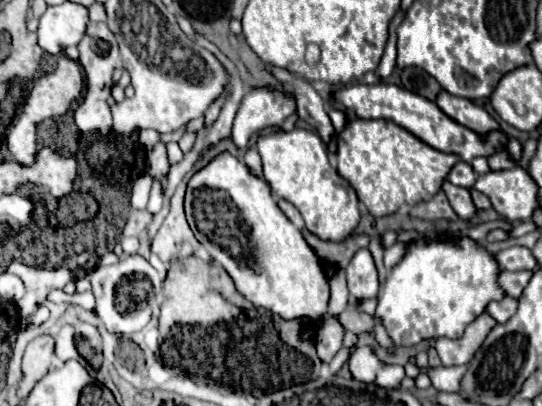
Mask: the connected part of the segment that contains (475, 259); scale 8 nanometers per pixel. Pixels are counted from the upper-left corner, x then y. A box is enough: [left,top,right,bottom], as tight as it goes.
[376,239,504,345]

